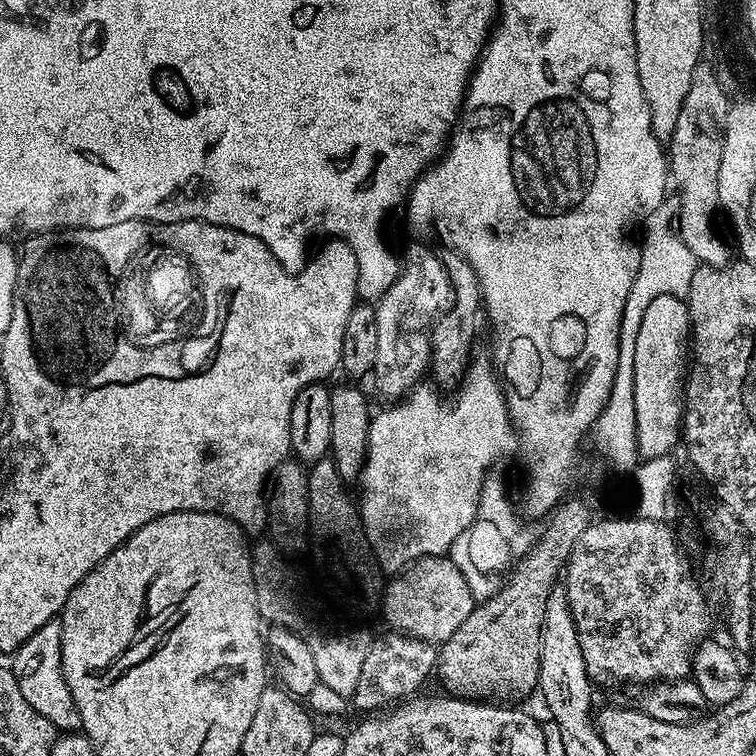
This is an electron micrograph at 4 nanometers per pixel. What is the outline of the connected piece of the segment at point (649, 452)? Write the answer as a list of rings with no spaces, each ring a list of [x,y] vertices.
[[[662,294],[642,314],[642,326],[634,342],[634,418],[636,450],[644,460],[667,457],[681,439],[691,331],[688,306],[681,297]]]

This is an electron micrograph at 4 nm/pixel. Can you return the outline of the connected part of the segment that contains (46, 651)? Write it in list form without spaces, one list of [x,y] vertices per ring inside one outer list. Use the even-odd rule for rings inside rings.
[[[59,619],[48,622],[36,633],[26,638],[24,645],[11,657],[10,667],[14,678],[18,678],[18,687],[22,695],[38,714],[42,714],[56,727],[57,733],[76,734],[81,731],[78,706],[74,706],[74,694],[66,686],[62,674],[62,634]]]

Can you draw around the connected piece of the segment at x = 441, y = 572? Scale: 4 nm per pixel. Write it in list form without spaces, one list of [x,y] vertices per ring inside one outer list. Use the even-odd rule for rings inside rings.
[[[447,555],[426,556],[407,570],[399,573],[383,593],[384,620],[393,632],[413,636],[427,644],[439,646],[470,618],[477,606],[462,570]],[[388,592],[388,593],[387,593]]]

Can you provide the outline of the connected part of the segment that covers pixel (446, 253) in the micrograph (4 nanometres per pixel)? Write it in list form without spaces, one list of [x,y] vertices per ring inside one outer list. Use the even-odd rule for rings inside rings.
[[[443,249],[439,257],[444,270],[446,270],[448,280],[450,280],[454,300],[452,308],[441,313],[436,318],[438,320],[433,330],[430,330],[430,372],[433,372],[435,378],[433,381],[439,387],[450,386],[449,388],[452,388],[463,379],[464,371],[474,350],[472,349],[472,340],[476,330],[476,318],[478,314],[480,315],[482,297],[474,268],[466,262],[464,256],[457,254],[452,249]]]

